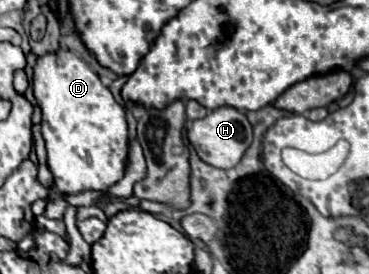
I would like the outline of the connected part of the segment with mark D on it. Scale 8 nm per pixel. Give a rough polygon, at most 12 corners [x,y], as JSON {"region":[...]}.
{"region":[[71,51],[37,59],[33,91],[67,195],[107,191],[127,167],[127,119]]}

